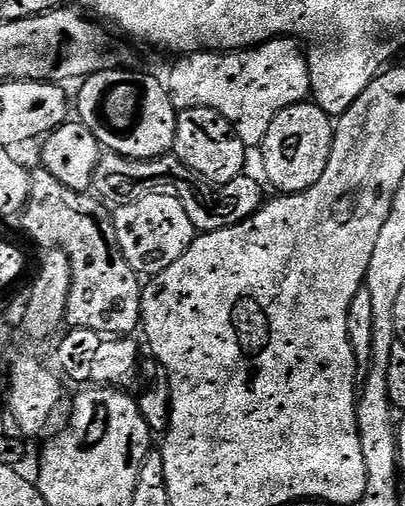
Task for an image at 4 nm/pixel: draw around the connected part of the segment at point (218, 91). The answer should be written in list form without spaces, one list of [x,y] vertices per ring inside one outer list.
[[[276,37],[267,40],[265,43],[259,44],[258,47],[248,47],[241,51],[197,51],[194,54],[187,53],[182,56],[183,59],[175,68],[171,71],[171,76],[166,76],[165,86],[169,97],[173,101],[176,112],[184,111],[185,109],[197,109],[198,107],[204,107],[205,109],[213,109],[217,113],[221,113],[227,118],[231,124],[235,127],[235,132],[241,137],[243,144],[249,149],[259,149],[263,146],[263,138],[265,133],[269,133],[269,125],[273,125],[273,117],[277,117],[277,113],[281,113],[285,109],[289,109],[293,105],[304,102],[308,98],[307,95],[313,90],[313,84],[311,81],[311,65],[308,56],[303,56],[303,51],[298,47],[300,44],[291,37]]]

